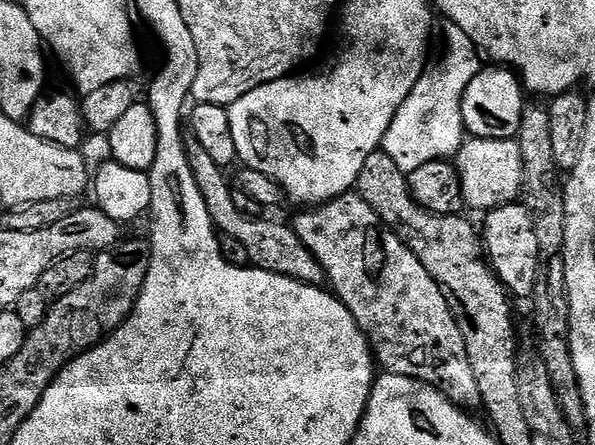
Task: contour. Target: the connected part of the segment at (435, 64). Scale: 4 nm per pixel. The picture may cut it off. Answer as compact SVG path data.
M443 18L433 19L430 59L384 135L382 151L394 158L398 170L407 174L418 170L418 166L426 166L426 162L447 160L459 152L466 139L462 98L466 86L482 71L480 60L476 43L466 38L458 26Z

